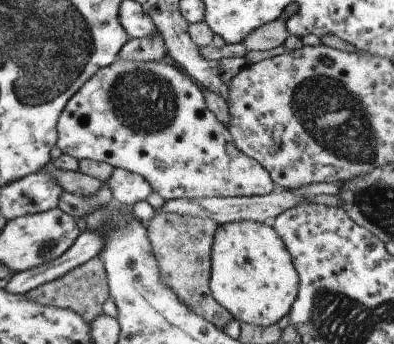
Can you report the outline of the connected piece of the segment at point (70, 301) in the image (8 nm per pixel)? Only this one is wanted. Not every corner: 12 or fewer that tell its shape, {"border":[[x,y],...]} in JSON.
{"border":[[96,256],[23,297],[71,309],[87,325],[103,315],[108,277]]}

